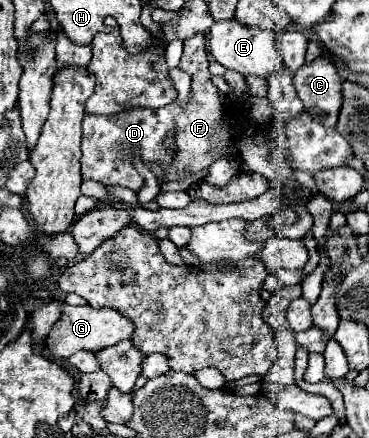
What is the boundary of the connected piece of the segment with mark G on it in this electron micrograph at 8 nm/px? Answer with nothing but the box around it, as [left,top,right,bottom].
[47,305,135,359]

